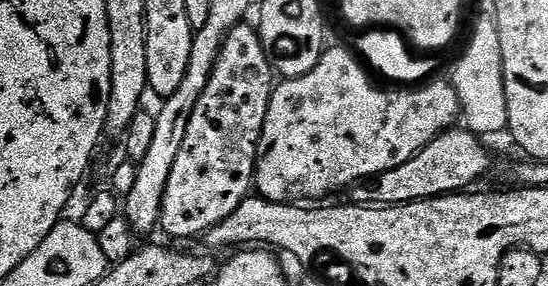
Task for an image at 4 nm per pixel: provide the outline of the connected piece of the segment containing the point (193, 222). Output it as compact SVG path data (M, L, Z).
M243 21L226 34L226 40L220 49L220 57L212 69L212 77L208 77L208 86L205 87L204 93L200 93L200 101L196 101L196 109L192 109L192 121L188 121L188 134L184 137L184 145L180 145L180 153L176 157L176 162L172 165L172 177L168 177L168 189L164 189L164 205L162 206L160 227L174 239L194 239L197 235L198 238L205 236L207 231L211 231L213 227L220 225L220 221L224 221L224 217L228 217L228 213L232 213L232 209L236 209L236 205L240 205L240 201L244 201L251 194L254 167L258 163L258 143L262 140L262 130L268 113L270 94L276 86L276 72L264 53L262 38L259 37L257 30L251 24L249 27L248 24L249 22Z

